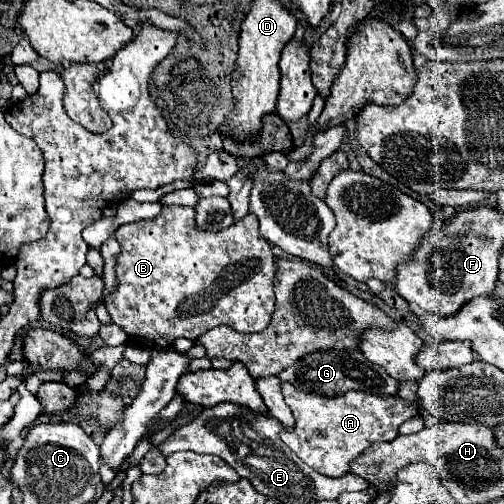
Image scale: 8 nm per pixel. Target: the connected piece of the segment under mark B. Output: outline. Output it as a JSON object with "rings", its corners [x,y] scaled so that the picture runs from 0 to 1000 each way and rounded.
{"rings":[[[321,409],[317,429],[226,460],[242,488],[230,520],[234,575],[210,591],[210,611],[222,639],[274,687],[333,690],[357,667],[393,675],[437,643],[472,659],[516,659],[540,635],[548,512],[512,456],[512,429],[488,425],[437,460],[397,456],[385,429],[385,413]]]}

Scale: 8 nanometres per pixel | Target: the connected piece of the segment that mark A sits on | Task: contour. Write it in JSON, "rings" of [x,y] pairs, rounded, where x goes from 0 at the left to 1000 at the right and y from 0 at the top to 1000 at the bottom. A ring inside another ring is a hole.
{"rings":[[[560,762],[560,778],[587,829],[587,853],[563,857],[560,877],[595,913],[643,944],[687,940],[694,933],[694,913],[702,913],[722,889],[742,877],[782,873],[790,865],[790,845],[829,821],[829,810],[798,790],[758,790],[722,778],[687,778],[687,786],[647,790],[591,778],[575,762]]]}

